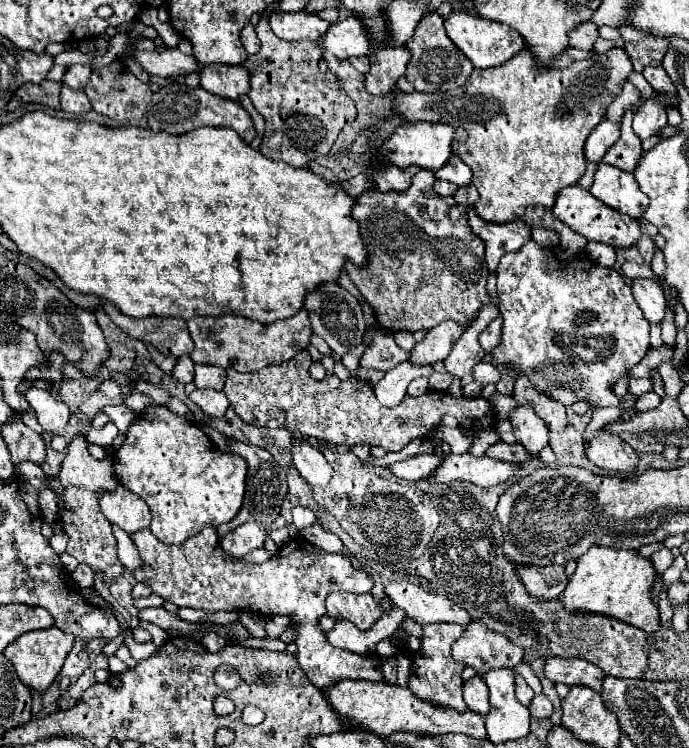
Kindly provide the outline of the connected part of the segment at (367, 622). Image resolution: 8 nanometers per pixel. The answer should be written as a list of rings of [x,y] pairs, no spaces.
[[[332,592],[326,596],[326,614],[344,618],[360,630],[368,630],[382,616],[382,608],[374,602],[372,594]]]

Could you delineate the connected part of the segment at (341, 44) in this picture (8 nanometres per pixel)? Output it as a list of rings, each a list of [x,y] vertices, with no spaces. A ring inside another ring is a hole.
[[[352,14],[346,20],[332,24],[324,36],[322,44],[328,52],[336,54],[338,58],[350,58],[350,56],[370,56],[372,44],[368,30],[364,28],[360,16]]]

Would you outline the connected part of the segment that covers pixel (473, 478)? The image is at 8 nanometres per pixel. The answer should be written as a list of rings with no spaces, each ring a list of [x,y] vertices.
[[[448,454],[442,458],[440,466],[426,478],[428,482],[444,484],[454,480],[464,480],[470,484],[476,484],[480,488],[492,488],[500,482],[506,482],[510,476],[514,476],[516,466],[498,462],[486,456],[470,456],[470,454]]]

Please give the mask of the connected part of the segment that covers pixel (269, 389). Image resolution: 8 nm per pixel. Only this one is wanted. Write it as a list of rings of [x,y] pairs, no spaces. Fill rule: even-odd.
[[[302,352],[290,362],[266,366],[256,374],[258,380],[244,380],[244,374],[228,370],[224,394],[242,422],[266,428],[286,428],[294,434],[316,438],[332,448],[370,444],[382,446],[384,450],[402,450],[410,440],[430,436],[445,414],[455,417],[462,428],[496,432],[492,404],[484,398],[454,398],[448,392],[426,392],[418,398],[406,396],[398,406],[386,408],[376,400],[372,386],[358,378],[342,382],[330,376],[314,382],[308,376],[310,364],[310,354]]]

